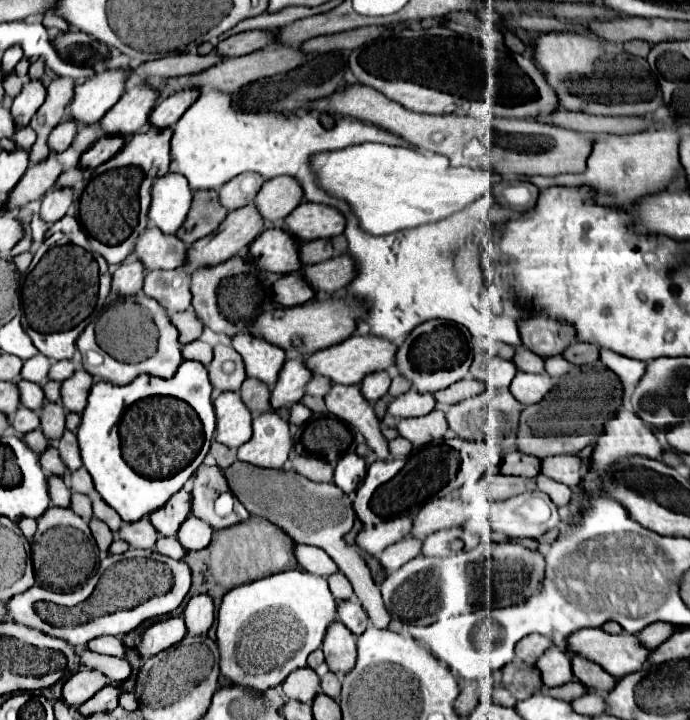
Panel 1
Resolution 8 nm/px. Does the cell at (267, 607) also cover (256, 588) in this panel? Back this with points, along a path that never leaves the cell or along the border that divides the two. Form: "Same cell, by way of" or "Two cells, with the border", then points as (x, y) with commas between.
Same cell, by way of (262, 598)

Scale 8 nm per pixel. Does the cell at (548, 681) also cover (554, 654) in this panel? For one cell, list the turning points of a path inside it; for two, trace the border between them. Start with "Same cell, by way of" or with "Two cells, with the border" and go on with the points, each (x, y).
Same cell, by way of (549, 668)

